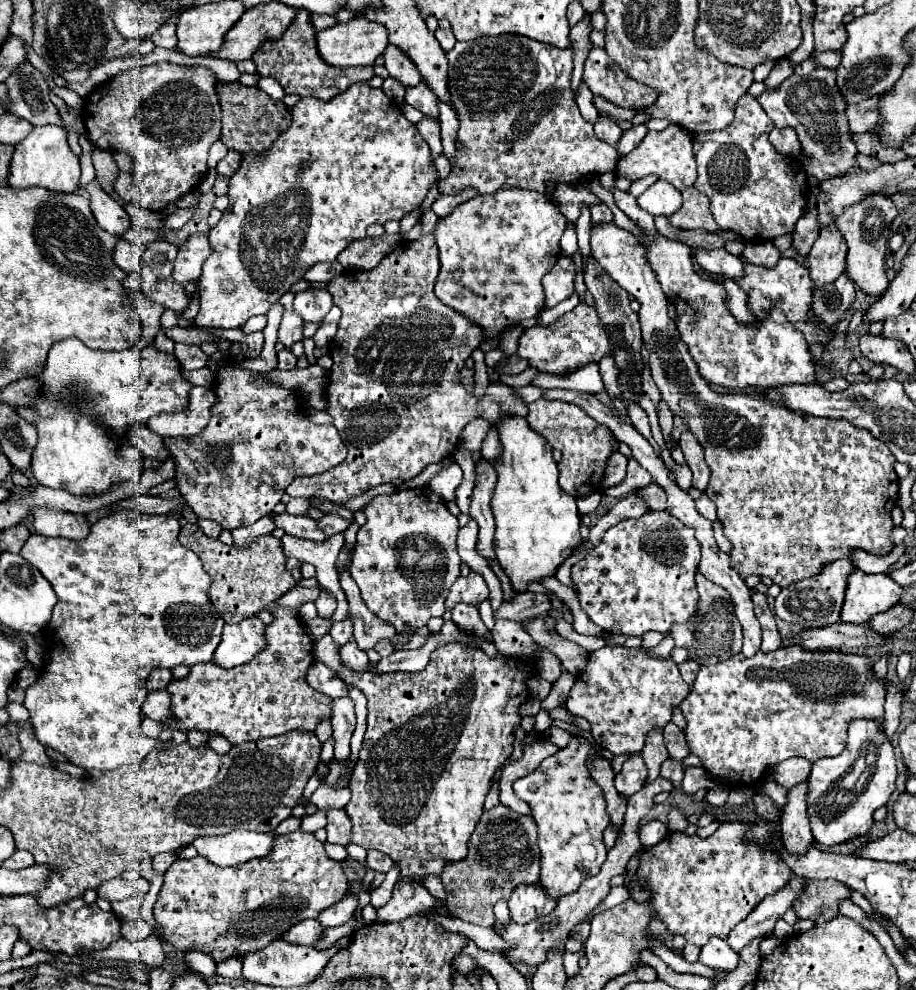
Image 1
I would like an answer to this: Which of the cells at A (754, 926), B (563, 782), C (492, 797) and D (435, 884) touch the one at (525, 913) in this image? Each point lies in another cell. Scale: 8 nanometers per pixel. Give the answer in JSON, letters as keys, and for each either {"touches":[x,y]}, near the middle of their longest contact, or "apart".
{"A":"apart","B":{"touches":[546,893]},"C":"apart","D":"apart"}

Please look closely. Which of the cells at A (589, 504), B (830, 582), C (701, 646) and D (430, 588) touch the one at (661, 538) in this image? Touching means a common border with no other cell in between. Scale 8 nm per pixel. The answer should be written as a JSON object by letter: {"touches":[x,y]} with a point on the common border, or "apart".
{"A":"apart","B":"apart","C":{"touches":[695,608]},"D":"apart"}

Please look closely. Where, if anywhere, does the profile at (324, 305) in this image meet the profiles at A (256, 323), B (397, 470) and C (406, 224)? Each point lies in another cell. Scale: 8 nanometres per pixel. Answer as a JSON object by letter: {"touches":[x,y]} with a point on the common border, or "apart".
{"A":"apart","B":{"touches":[330,294]},"C":"apart"}

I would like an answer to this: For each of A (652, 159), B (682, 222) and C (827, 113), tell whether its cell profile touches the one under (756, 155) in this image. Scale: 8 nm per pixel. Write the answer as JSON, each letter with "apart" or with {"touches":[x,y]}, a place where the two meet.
{"A":{"touches":[694,160]},"B":{"touches":[709,206]},"C":{"touches":[765,111]}}

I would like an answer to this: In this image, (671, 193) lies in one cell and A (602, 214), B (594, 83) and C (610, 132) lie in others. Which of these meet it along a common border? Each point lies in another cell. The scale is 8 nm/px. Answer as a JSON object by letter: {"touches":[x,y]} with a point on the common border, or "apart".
{"A":"apart","B":"apart","C":"apart"}

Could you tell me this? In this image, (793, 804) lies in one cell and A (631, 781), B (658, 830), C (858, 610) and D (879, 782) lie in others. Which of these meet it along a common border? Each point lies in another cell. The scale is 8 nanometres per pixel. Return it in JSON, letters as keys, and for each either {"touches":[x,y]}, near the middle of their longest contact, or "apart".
{"A":"apart","B":"apart","C":"apart","D":{"touches":[806,812]}}

